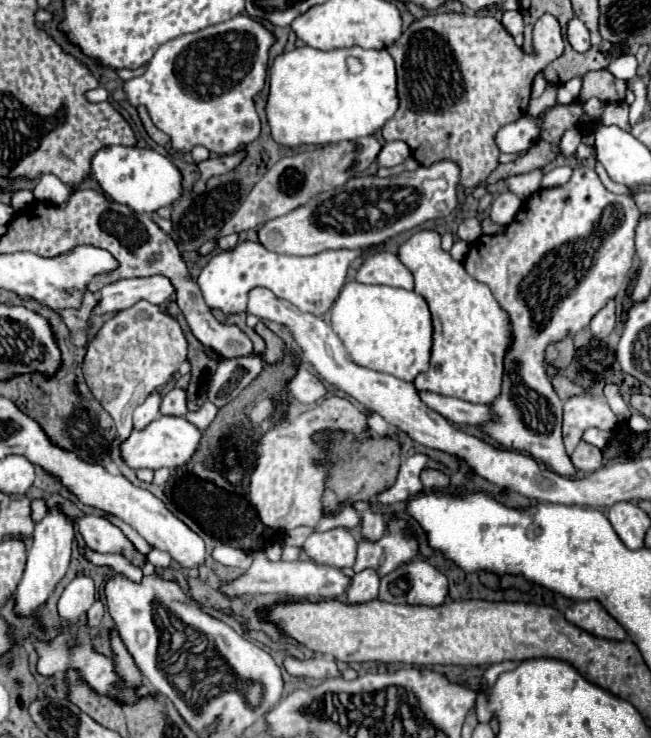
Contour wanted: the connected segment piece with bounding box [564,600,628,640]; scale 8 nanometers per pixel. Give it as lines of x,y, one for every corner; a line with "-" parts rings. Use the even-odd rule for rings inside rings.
586,600
586,602
574,602
566,612
564,618
572,622
574,626
580,626
582,630
608,638
608,640
626,640
628,634
626,630
600,606
596,600

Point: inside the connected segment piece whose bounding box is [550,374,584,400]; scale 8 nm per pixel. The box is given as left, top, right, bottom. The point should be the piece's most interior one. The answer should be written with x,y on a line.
564,388

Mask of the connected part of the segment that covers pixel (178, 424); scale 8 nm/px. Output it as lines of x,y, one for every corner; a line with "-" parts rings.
160,416
158,420
150,422
144,430
132,430
132,436
122,442
122,458
130,468
150,468
150,470
176,470
178,466
186,464
198,444
202,440
202,430
198,430
192,422
186,418
176,418
176,416

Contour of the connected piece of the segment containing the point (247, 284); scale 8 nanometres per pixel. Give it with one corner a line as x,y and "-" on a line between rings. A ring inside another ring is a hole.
240,242
232,250
214,254
202,268
196,284
206,306
210,310
222,310
224,314
244,312
248,292
262,286
272,290
278,298
292,302
302,312
322,316
330,310
336,296
340,294
350,262
360,254
360,250
324,250
314,256
284,256
266,250
258,242

